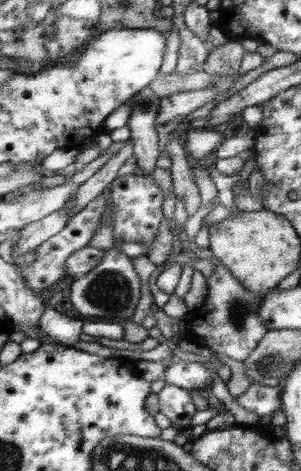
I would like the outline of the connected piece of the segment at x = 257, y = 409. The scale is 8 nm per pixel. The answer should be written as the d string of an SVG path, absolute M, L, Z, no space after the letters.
M252 381L246 392L234 398L234 402L246 410L255 413L260 418L272 417L283 409L283 402L280 402L280 388L278 388L278 385L270 387Z

